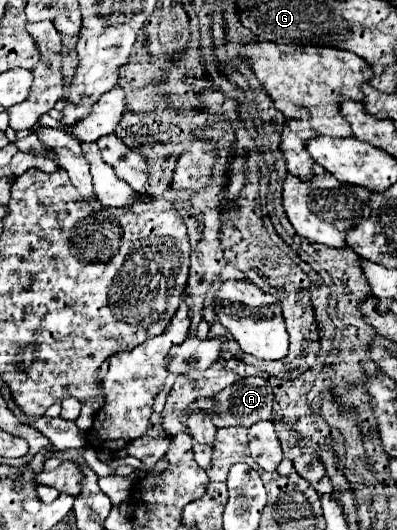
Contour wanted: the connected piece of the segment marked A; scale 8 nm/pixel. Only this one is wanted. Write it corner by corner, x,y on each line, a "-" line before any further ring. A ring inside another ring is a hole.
260,376
240,378
226,390
222,390
214,398
200,398
200,404
196,404
200,410
212,410
214,412
214,424
218,428
222,426
246,426
250,428
258,420
272,420
272,406
274,406
274,394
268,380

